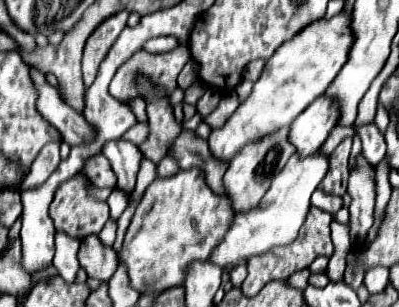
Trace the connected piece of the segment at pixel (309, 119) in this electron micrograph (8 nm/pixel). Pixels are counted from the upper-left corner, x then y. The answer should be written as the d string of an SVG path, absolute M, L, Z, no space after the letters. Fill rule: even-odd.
M323 95L317 97L291 125L289 141L295 145L295 153L303 153L303 157L307 157L307 153L315 153L335 127L337 119L339 111L335 101L329 101Z

